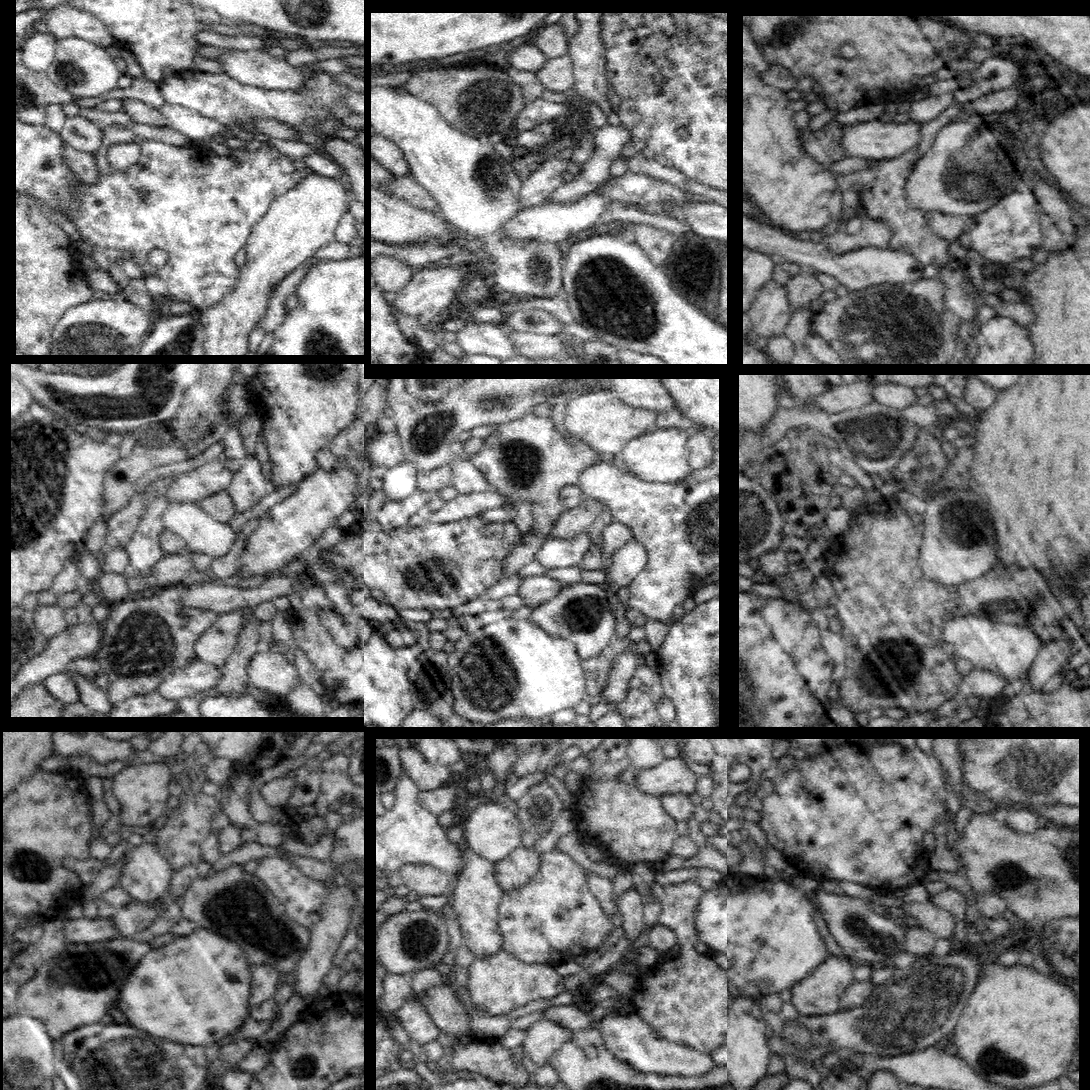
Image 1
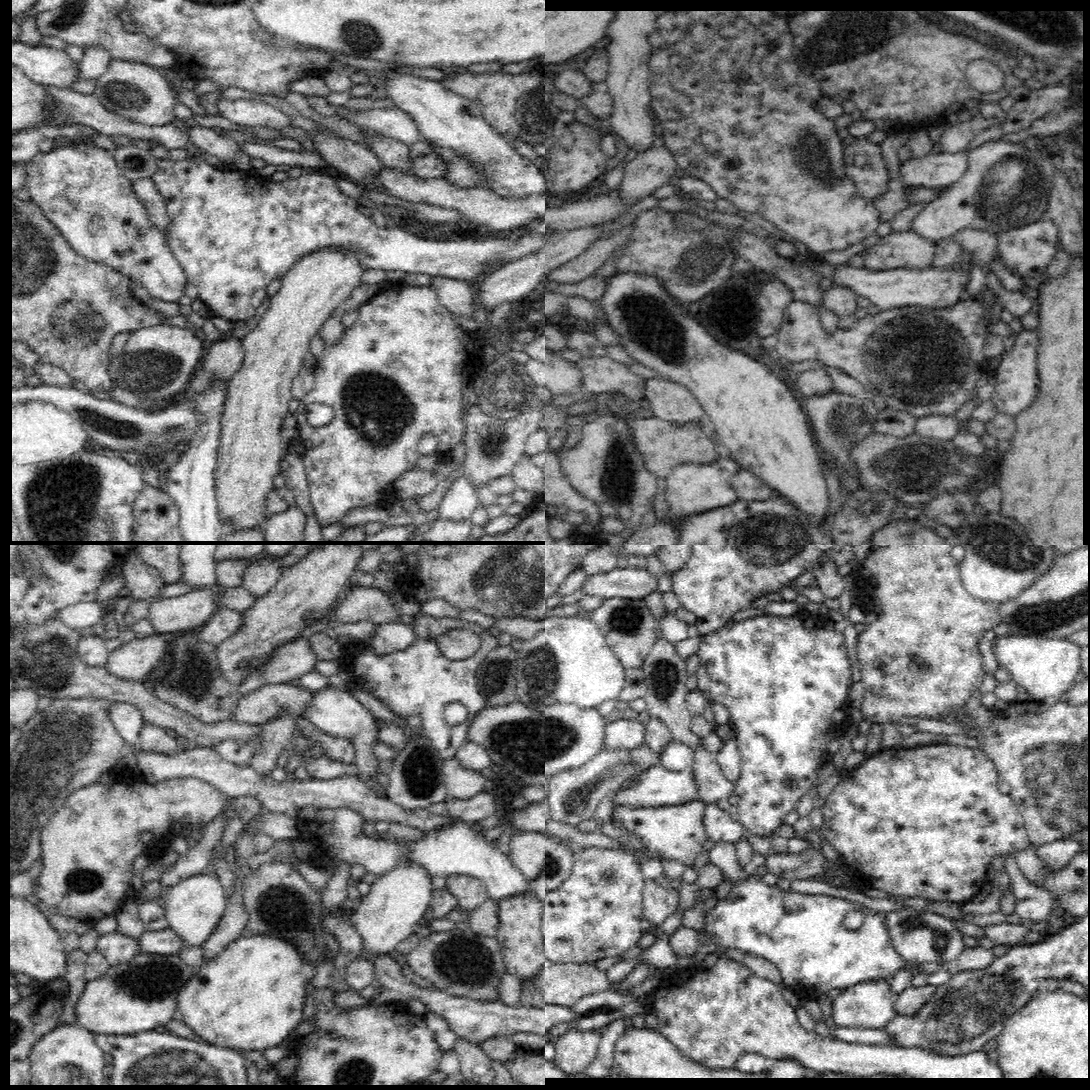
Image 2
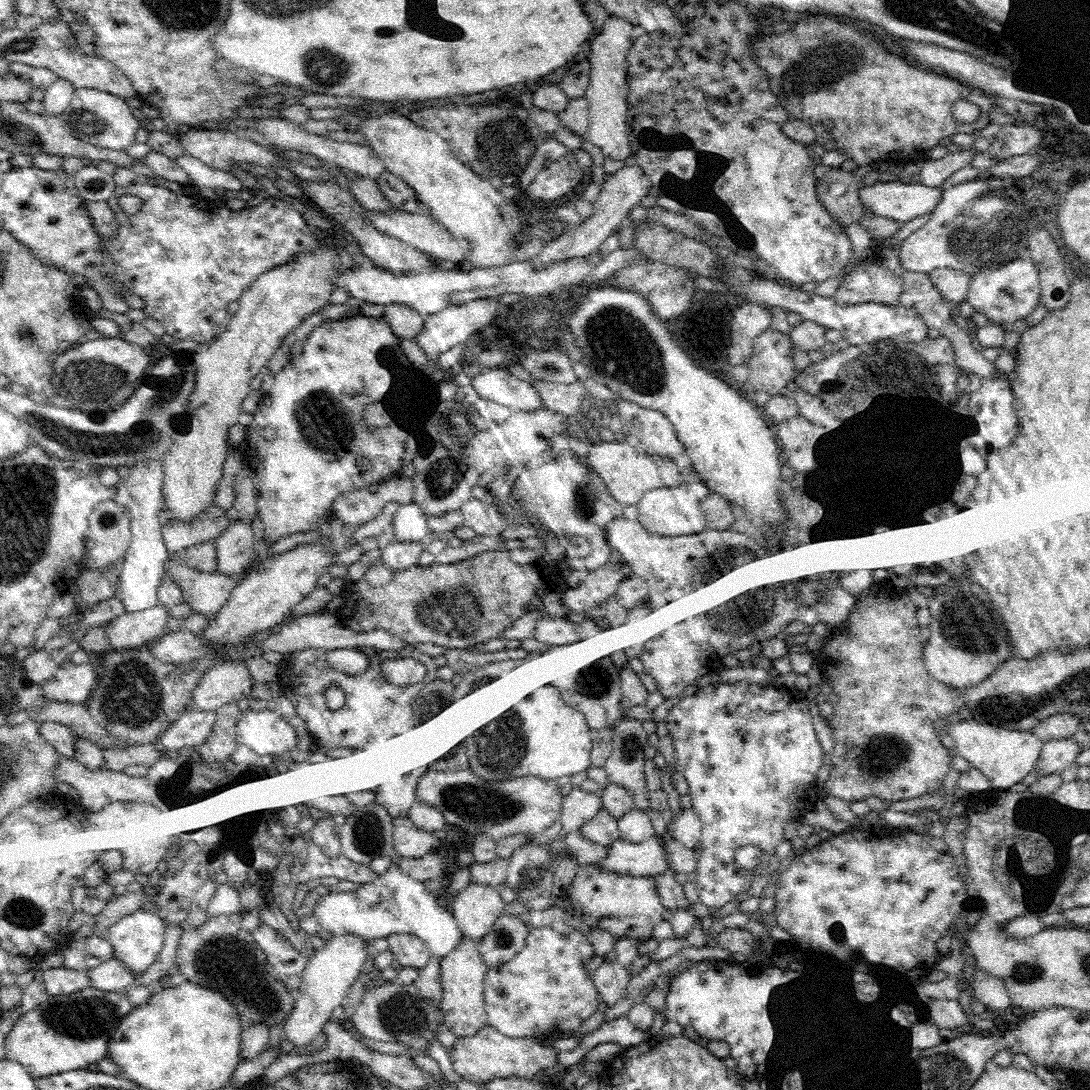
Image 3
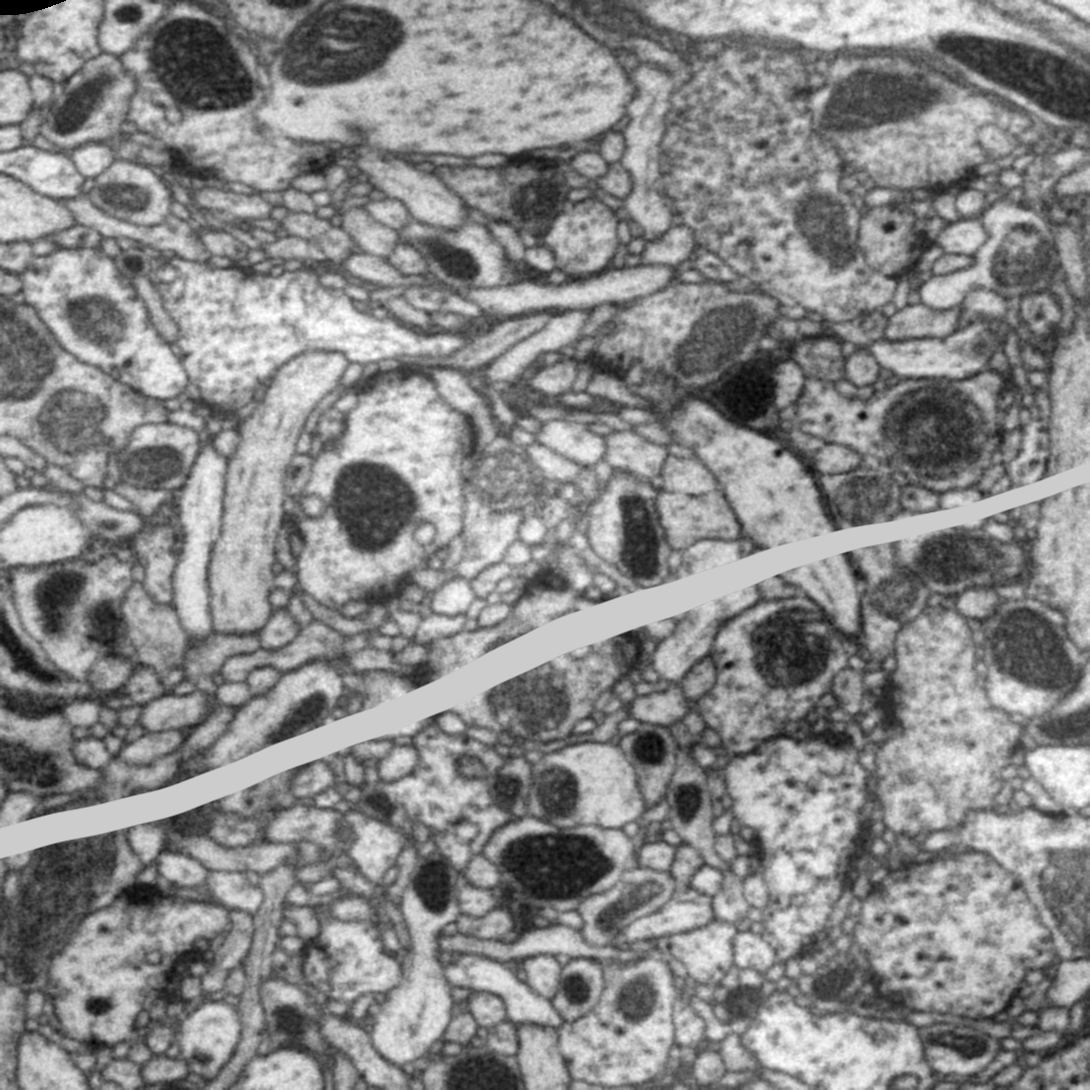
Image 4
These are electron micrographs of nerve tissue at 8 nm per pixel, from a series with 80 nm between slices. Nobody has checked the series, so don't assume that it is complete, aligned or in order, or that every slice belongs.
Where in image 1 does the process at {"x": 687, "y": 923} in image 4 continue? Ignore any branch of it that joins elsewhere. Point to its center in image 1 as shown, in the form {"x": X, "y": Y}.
{"x": 672, "y": 775}

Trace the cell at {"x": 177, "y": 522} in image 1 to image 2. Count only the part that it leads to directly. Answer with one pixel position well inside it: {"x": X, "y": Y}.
{"x": 262, "y": 574}

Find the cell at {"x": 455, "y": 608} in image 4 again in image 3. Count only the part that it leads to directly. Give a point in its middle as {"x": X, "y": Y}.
{"x": 410, "y": 522}

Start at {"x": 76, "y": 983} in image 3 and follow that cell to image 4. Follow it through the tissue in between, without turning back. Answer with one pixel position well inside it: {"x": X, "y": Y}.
{"x": 123, "y": 1071}

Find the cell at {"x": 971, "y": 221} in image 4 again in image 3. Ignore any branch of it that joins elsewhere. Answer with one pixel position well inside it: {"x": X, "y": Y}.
{"x": 900, "y": 202}

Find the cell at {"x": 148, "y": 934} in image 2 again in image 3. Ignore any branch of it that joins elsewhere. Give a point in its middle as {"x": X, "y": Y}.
{"x": 113, "y": 976}

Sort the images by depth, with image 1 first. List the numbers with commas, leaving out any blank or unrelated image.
1, 3, 2, 4

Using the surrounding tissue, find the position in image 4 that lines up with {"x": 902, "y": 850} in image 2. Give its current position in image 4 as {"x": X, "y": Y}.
{"x": 928, "y": 965}

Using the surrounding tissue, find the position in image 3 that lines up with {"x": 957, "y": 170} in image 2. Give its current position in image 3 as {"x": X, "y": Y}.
{"x": 935, "y": 204}

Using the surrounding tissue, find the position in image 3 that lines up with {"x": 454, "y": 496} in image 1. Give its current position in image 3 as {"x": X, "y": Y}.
{"x": 468, "y": 537}

